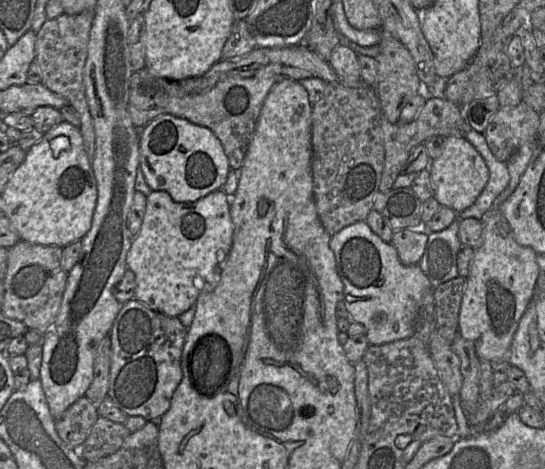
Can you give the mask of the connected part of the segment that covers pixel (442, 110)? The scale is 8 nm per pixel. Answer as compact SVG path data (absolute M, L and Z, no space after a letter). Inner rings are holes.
M435 97L428 99L416 118L407 124L390 123L382 114L381 128L385 163L379 185L380 192L387 192L392 189L393 183L400 175L405 162L416 146L424 144L427 139L433 136L465 138L466 134L472 130L466 118L463 117L459 104L450 102L445 98Z

